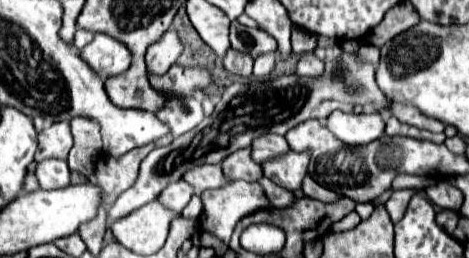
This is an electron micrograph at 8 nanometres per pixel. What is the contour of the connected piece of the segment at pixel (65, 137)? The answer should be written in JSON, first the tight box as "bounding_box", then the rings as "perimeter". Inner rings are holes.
{"bounding_box":[34,123,72,163],"perimeter":[[[54,123],[38,133],[38,153],[34,155],[34,161],[40,163],[44,159],[68,159],[68,153],[72,149],[72,133],[70,123]]]}

